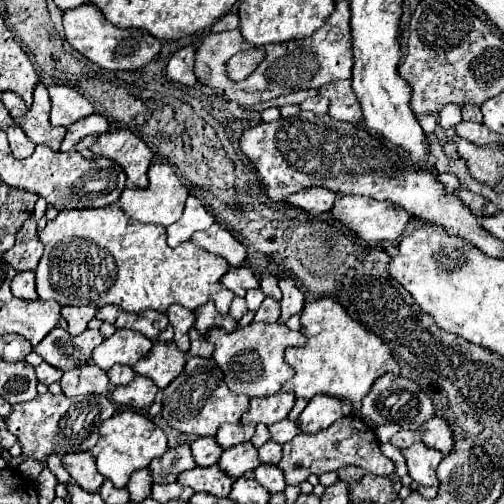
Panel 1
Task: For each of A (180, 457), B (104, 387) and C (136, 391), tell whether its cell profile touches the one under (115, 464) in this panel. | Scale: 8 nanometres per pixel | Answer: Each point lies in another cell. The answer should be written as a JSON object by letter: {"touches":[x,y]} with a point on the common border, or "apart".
{"A":{"touches":[158,457]},"B":"apart","C":{"touches":[137,410]}}

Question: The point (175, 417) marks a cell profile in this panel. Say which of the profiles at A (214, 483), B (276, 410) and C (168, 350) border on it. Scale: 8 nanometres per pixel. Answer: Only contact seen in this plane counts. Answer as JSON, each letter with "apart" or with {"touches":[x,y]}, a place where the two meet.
{"A":"apart","B":{"touches":[245,410]},"C":{"touches":[176,377]}}

